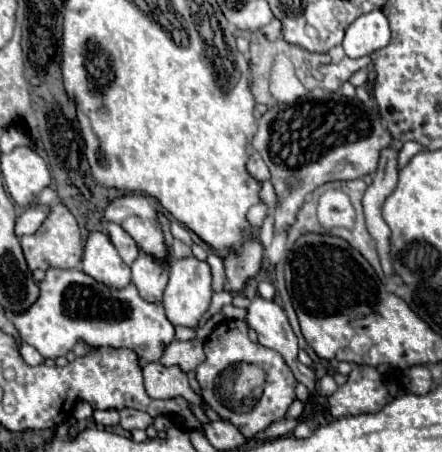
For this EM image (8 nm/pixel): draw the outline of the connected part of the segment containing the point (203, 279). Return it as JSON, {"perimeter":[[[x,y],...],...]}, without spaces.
{"perimeter":[[[195,256],[171,262],[169,284],[167,284],[165,296],[163,296],[163,308],[165,308],[167,320],[173,326],[197,328],[199,320],[203,318],[203,314],[207,312],[207,308],[211,304],[211,296],[213,296],[213,290],[211,290],[211,268],[209,268],[207,262],[201,262]]]}

